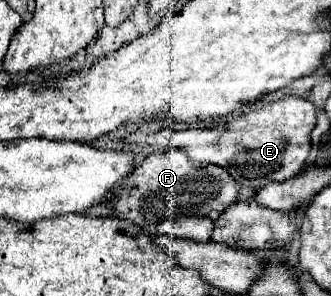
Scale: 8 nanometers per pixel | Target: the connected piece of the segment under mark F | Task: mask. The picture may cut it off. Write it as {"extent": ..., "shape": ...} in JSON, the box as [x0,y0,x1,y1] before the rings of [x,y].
{"extent":[112,149,240,231],"shape":[[[182,149],[152,153],[140,165],[136,165],[134,173],[124,183],[134,189],[130,195],[116,197],[112,201],[116,209],[114,217],[134,221],[146,231],[166,219],[180,215],[218,215],[238,199],[240,191],[238,181],[230,177],[228,169],[218,165],[194,165],[194,161],[190,161]]]}

